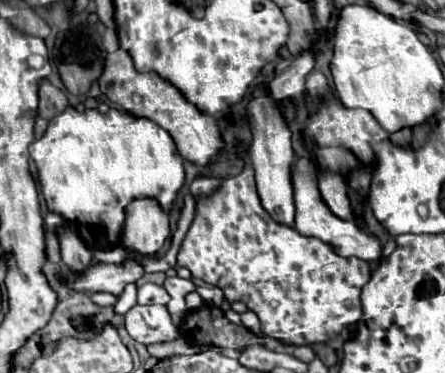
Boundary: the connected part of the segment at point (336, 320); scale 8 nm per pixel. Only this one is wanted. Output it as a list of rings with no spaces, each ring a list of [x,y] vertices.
[[[246,162],[244,170],[236,178],[224,180],[214,194],[198,198],[194,222],[176,256],[176,268],[188,268],[194,278],[218,286],[228,302],[244,302],[260,318],[266,336],[296,346],[328,342],[338,336],[342,328],[358,322],[362,318],[360,292],[372,274],[368,262],[360,258],[344,258],[326,242],[302,236],[294,228],[272,220],[260,204],[250,162]]]

